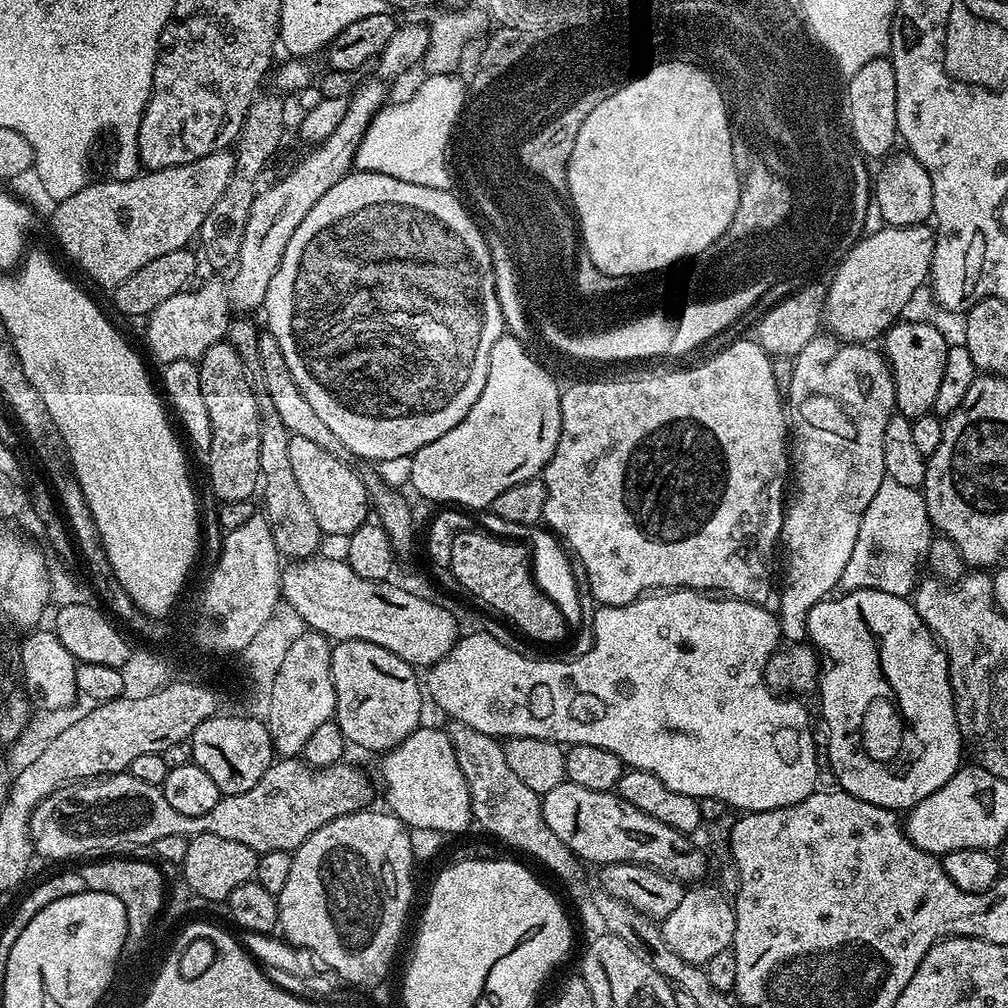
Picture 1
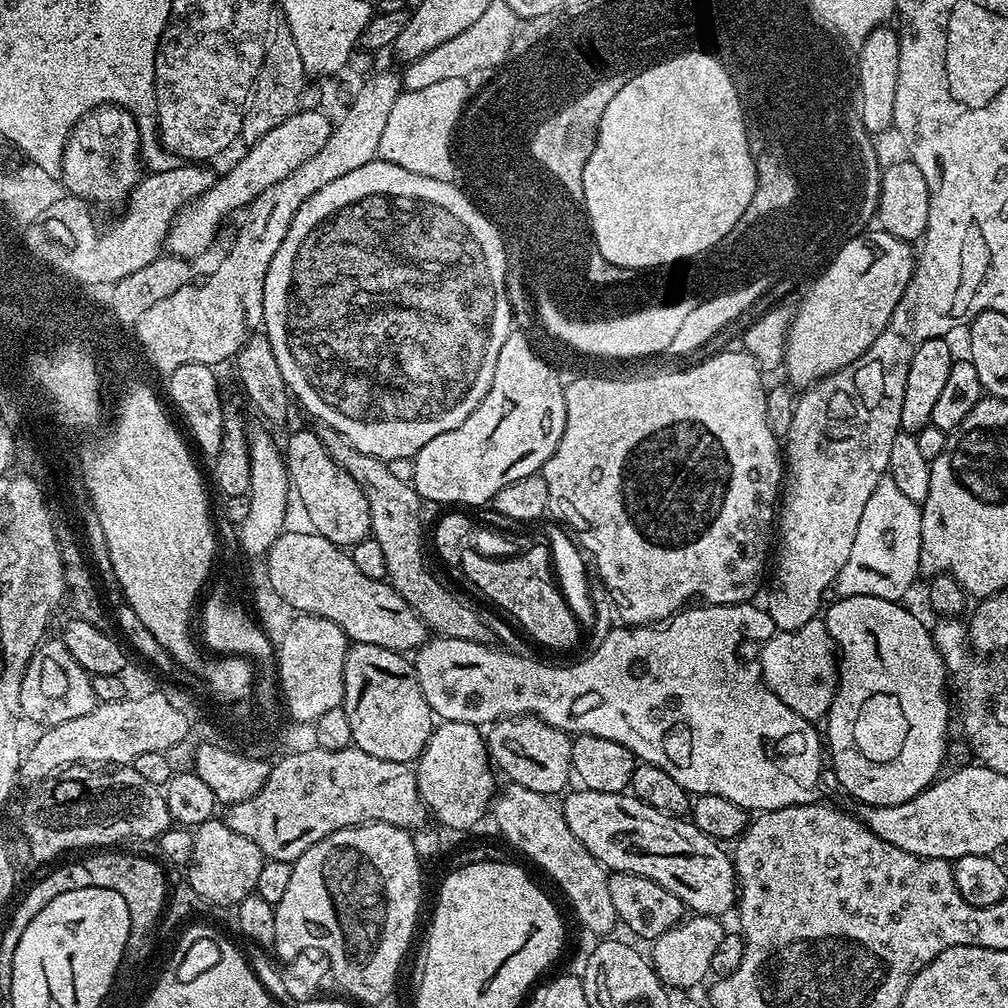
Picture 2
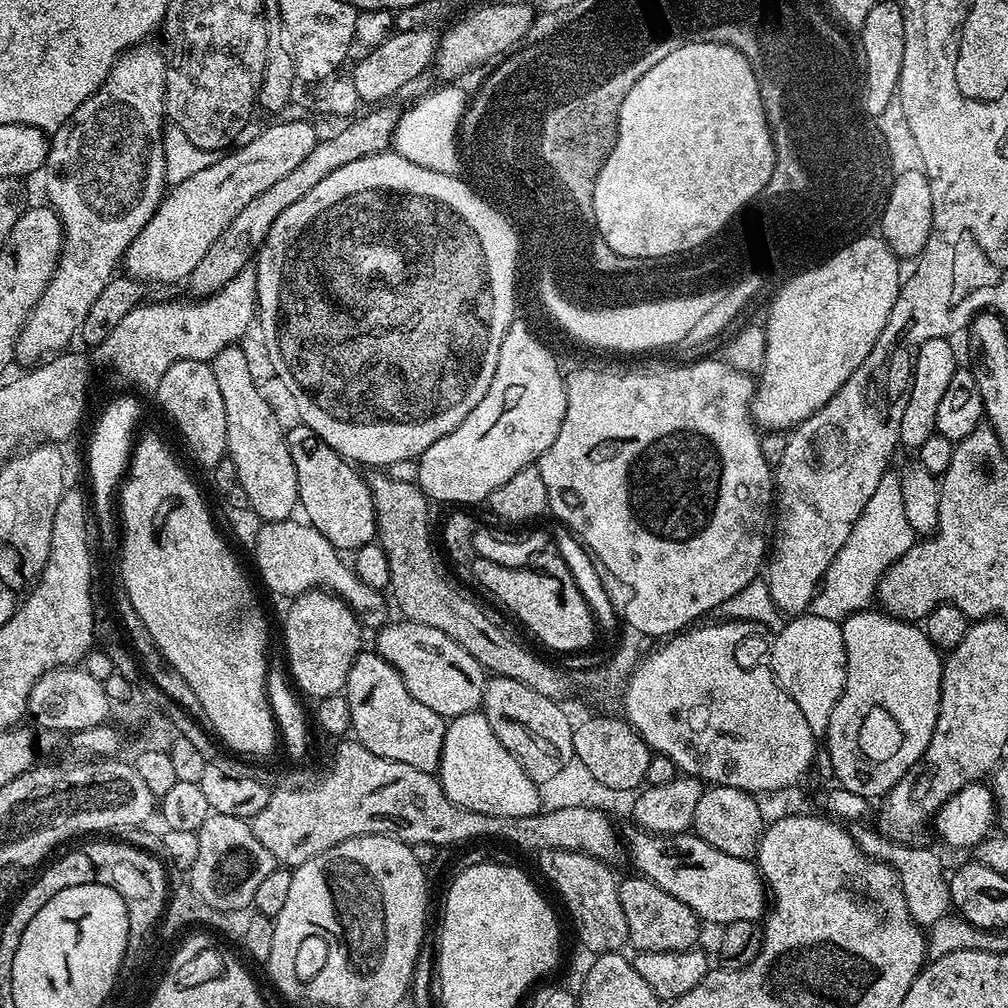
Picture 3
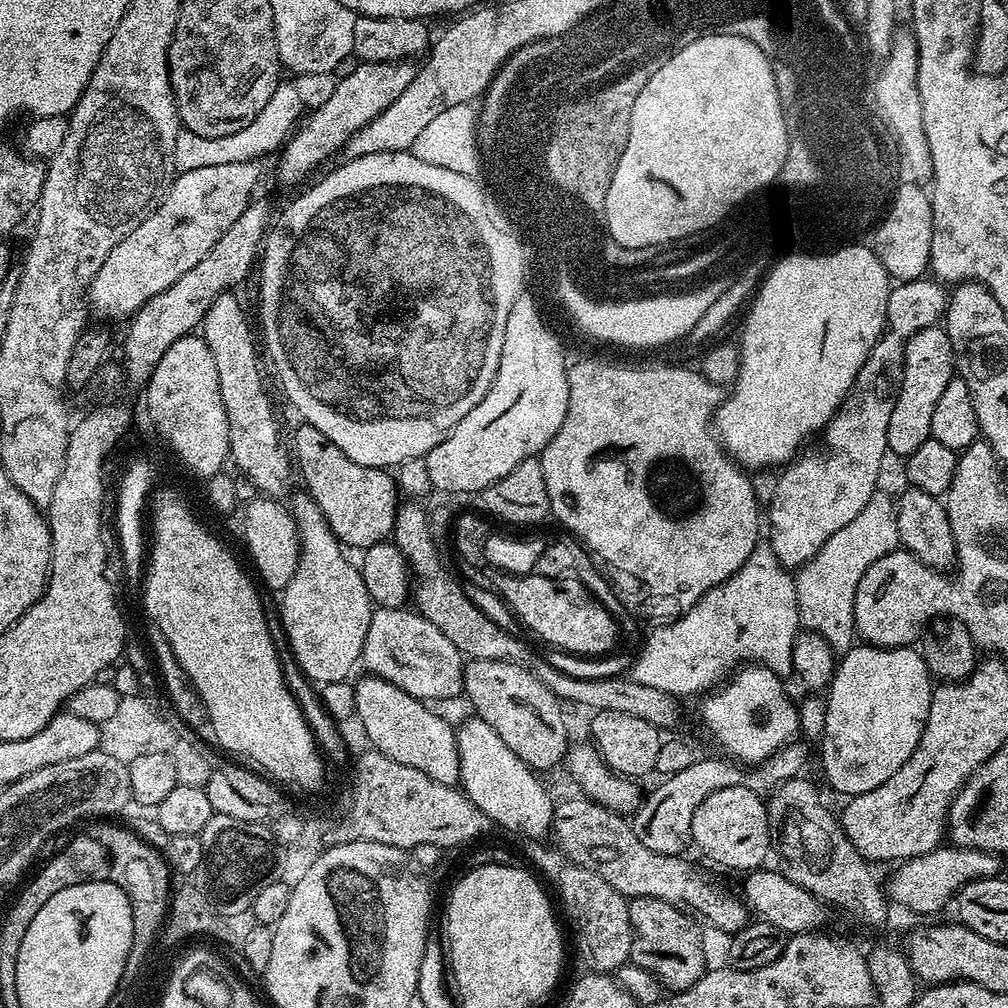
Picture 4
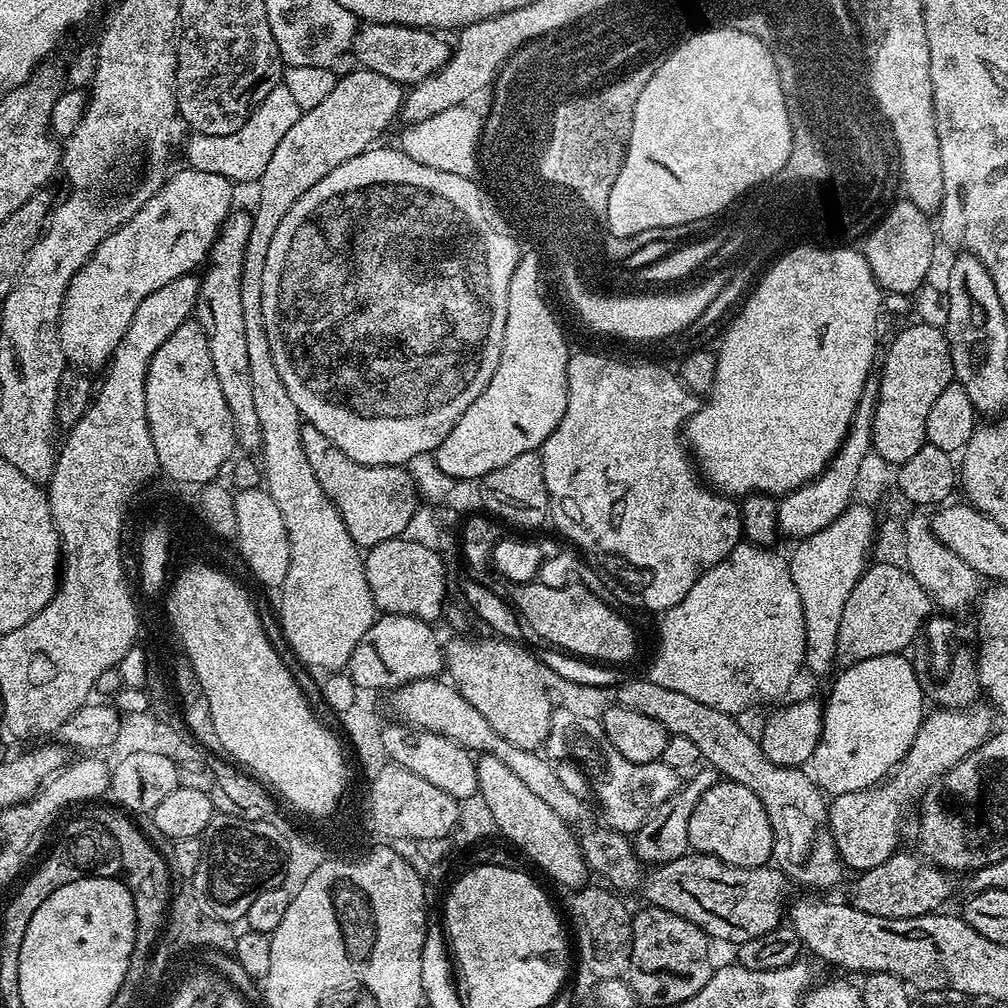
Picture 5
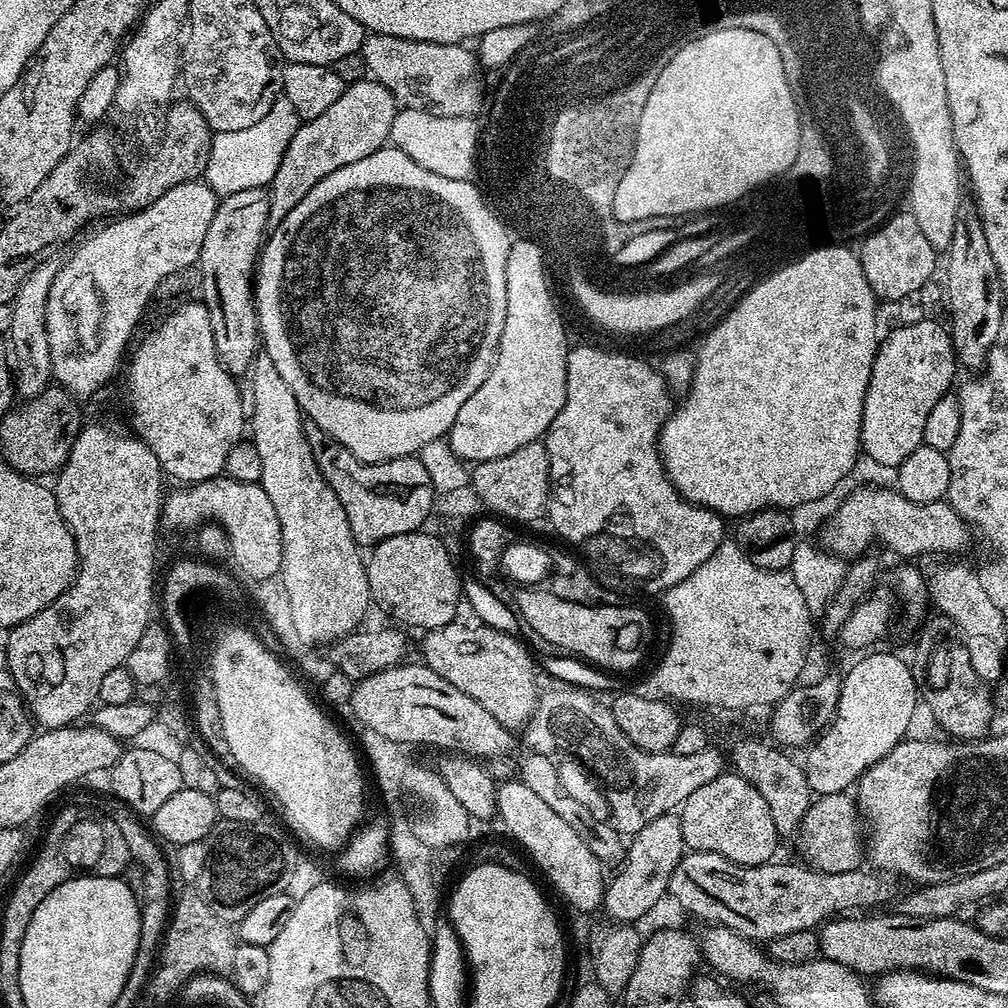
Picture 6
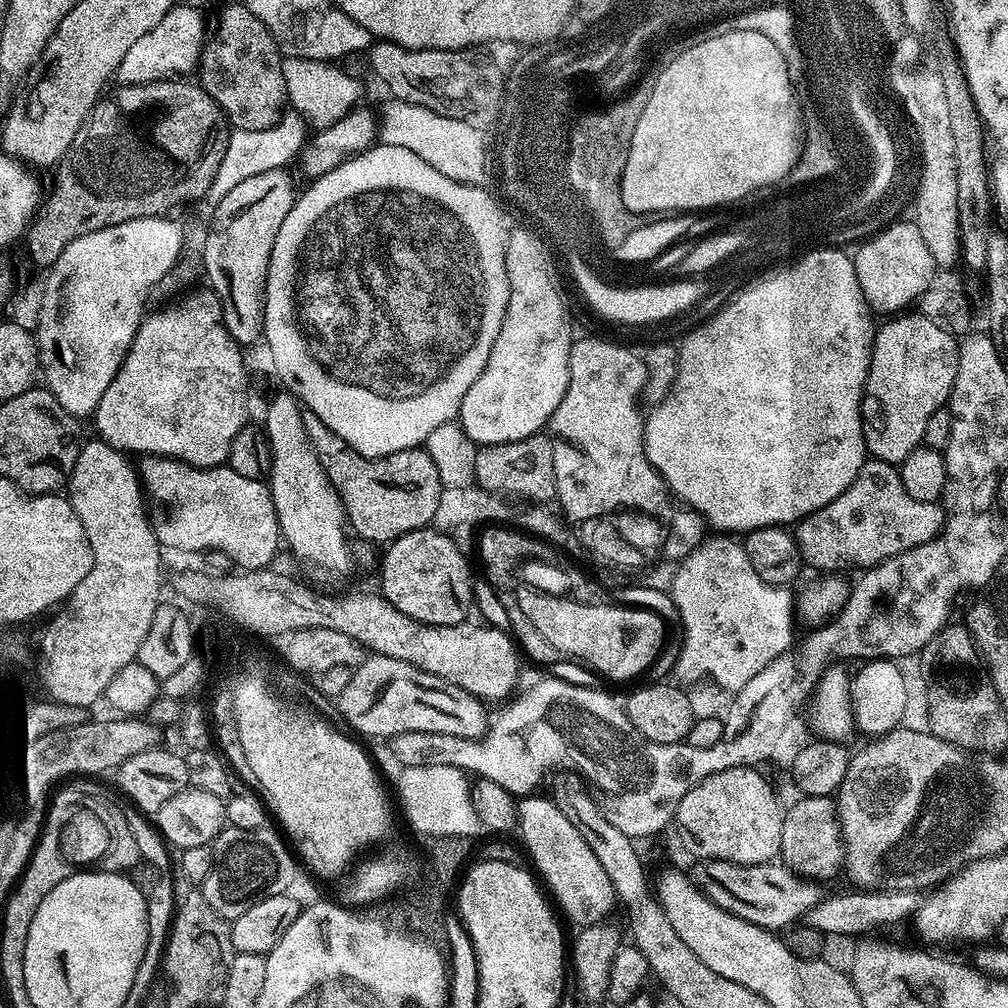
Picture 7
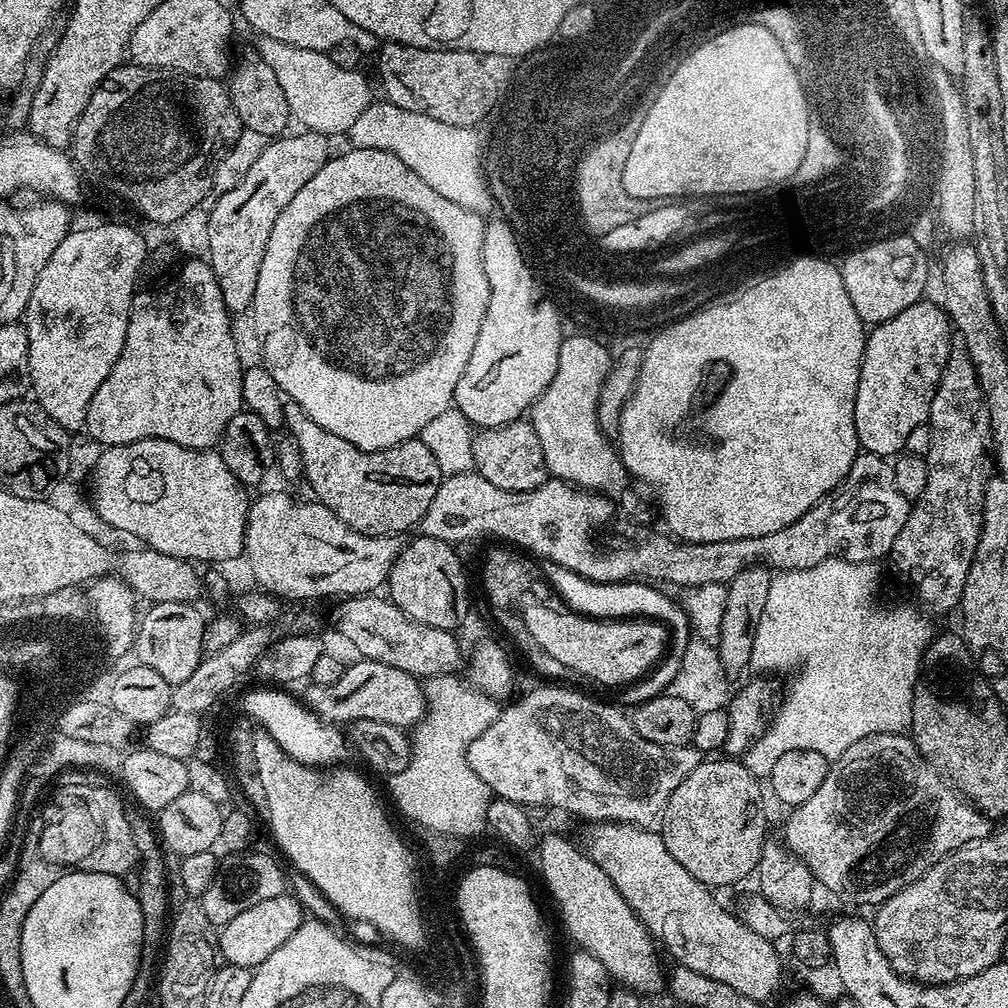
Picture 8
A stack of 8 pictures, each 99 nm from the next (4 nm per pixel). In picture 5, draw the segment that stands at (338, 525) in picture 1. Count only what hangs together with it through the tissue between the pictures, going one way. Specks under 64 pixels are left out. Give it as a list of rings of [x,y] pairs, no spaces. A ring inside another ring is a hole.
[[[304,422],[300,425],[302,450],[314,469],[314,478],[326,490],[326,498],[334,502],[350,538],[357,548],[367,550],[387,540],[403,537],[418,507],[416,483],[407,467],[398,464],[363,464],[354,462],[322,430]]]

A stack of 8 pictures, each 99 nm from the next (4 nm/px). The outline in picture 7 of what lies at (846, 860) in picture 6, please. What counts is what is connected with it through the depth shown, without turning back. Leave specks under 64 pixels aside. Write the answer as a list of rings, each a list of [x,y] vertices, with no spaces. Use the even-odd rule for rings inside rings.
[[[801,795],[792,805],[787,805],[784,821],[782,822],[782,842],[780,856],[783,863],[797,876],[808,882],[825,882],[841,875],[844,866],[844,843],[838,825],[838,810],[832,796],[805,796]]]

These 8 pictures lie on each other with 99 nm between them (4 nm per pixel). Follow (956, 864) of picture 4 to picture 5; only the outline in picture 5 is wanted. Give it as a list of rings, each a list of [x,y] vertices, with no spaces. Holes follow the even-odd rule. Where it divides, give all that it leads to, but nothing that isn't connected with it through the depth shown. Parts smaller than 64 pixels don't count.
[[[900,850],[886,858],[886,862],[861,871],[852,888],[852,907],[886,918],[927,916],[943,909],[940,907],[947,902],[952,892],[952,876],[943,867],[917,856]]]

